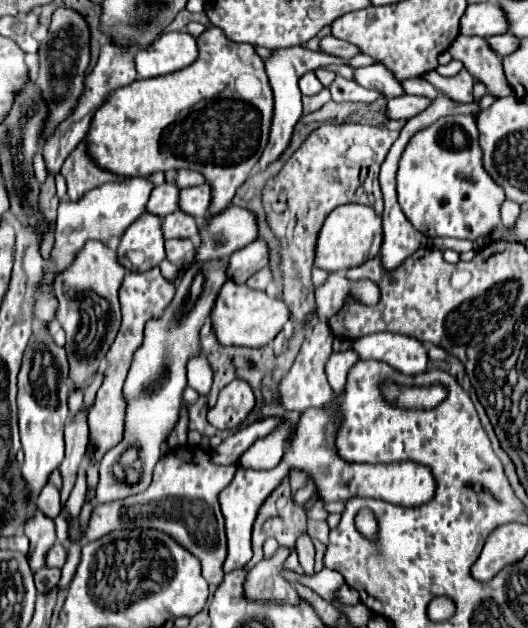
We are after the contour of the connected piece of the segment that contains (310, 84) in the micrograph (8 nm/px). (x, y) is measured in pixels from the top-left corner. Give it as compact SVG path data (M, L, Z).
M306 72L306 74L300 78L300 90L302 90L302 94L306 94L306 96L314 96L314 94L318 94L322 88L324 88L324 86L320 84L320 80L316 78L314 72Z

